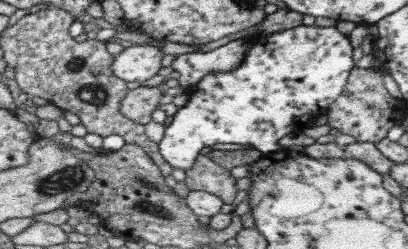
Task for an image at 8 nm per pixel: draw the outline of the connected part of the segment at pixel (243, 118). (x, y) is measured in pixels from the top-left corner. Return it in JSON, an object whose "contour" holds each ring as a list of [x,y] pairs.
{"contour":[[[304,24],[298,25],[298,27],[292,27],[292,29],[284,29],[284,31],[278,31],[278,33],[270,33],[270,35],[256,35],[250,38],[250,47],[248,47],[248,53],[242,61],[240,67],[232,69],[232,71],[226,71],[226,73],[208,73],[204,79],[198,81],[196,85],[192,85],[185,89],[185,93],[188,96],[186,104],[178,109],[173,115],[172,122],[165,127],[166,132],[164,138],[158,144],[160,155],[166,159],[166,163],[172,167],[178,167],[182,171],[188,171],[190,167],[194,167],[197,157],[200,155],[200,150],[206,146],[214,145],[215,143],[240,143],[242,145],[249,144],[252,148],[257,149],[260,153],[271,155],[273,152],[281,150],[281,146],[278,144],[278,140],[282,139],[284,135],[296,131],[300,134],[300,131],[306,131],[308,128],[313,127],[316,119],[326,111],[327,107],[340,96],[340,93],[344,91],[344,86],[348,82],[348,76],[351,69],[355,66],[352,59],[352,44],[347,35],[342,34],[335,26],[320,27],[317,25],[306,26]]]}

